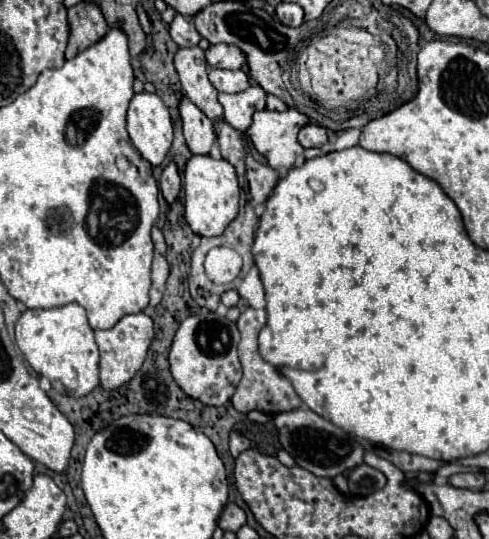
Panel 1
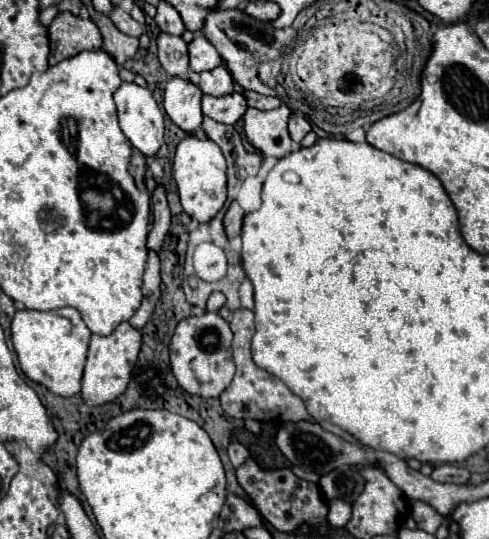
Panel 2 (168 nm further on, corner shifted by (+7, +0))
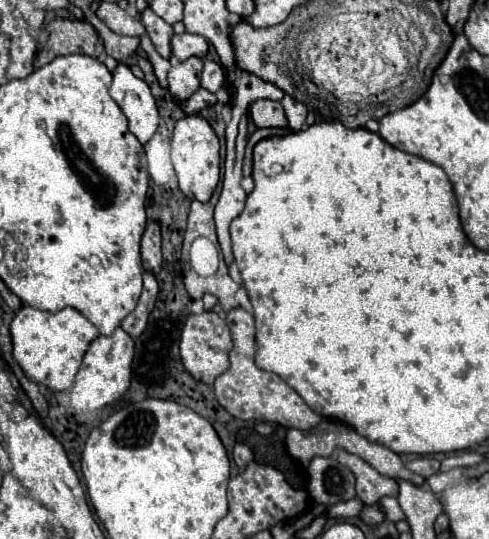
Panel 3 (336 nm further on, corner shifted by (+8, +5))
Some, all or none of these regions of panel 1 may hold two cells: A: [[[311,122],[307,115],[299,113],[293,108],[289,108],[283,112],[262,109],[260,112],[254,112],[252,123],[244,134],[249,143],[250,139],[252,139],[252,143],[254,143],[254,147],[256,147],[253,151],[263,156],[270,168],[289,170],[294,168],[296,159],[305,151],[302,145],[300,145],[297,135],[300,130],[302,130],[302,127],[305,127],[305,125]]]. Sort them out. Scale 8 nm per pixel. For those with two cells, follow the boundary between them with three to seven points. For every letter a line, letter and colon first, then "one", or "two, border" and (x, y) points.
A: one

